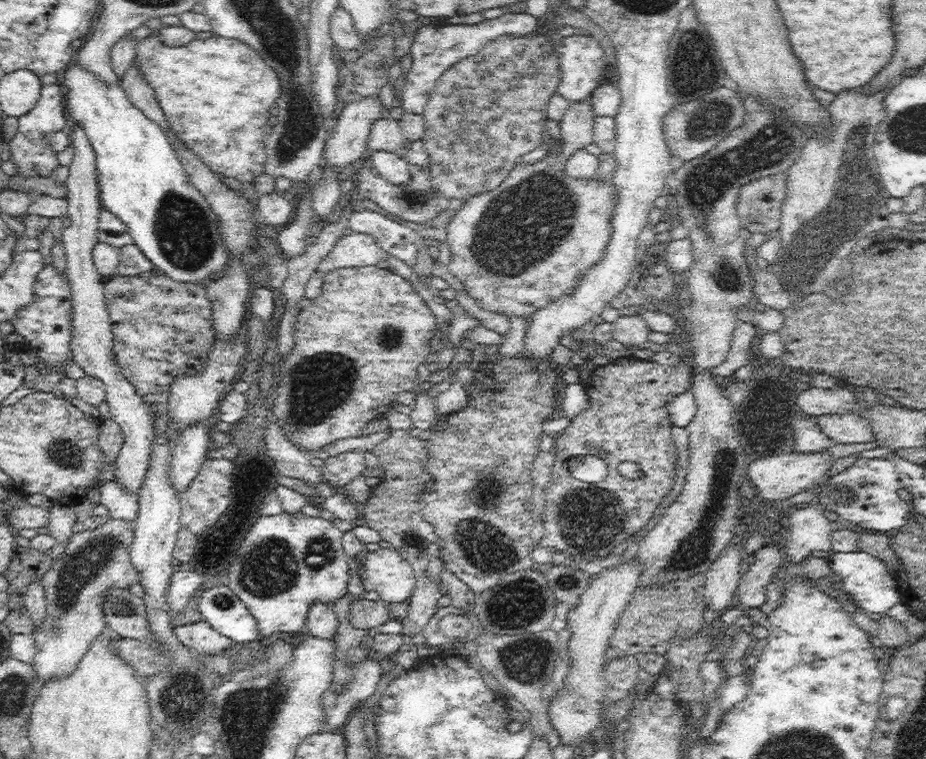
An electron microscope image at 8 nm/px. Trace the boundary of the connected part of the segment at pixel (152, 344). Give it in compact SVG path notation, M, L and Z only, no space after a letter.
M153 268L134 276L111 275L103 288L113 331L113 350L123 375L140 396L170 392L171 384L182 374L202 370L215 340L213 312L205 287L172 280L165 272Z

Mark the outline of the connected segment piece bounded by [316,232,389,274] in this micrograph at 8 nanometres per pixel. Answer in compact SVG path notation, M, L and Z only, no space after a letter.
M354 232L338 239L330 254L318 262L316 271L326 274L333 269L372 266L386 261L388 256L381 246L376 245L372 235Z

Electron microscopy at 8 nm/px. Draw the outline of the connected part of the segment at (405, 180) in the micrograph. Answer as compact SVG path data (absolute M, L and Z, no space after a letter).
M371 150L367 154L375 172L394 185L408 185L410 180L409 164L402 155L386 150Z

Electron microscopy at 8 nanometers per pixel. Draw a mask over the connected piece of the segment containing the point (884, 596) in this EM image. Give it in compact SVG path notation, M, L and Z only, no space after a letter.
M861 551L838 552L828 560L831 571L840 577L840 584L837 586L846 591L852 597L852 600L856 601L857 607L854 611L870 615L885 615L890 608L902 602L902 594L900 588L897 587L894 574L890 574L886 564L876 556Z

